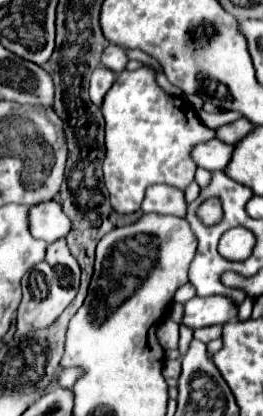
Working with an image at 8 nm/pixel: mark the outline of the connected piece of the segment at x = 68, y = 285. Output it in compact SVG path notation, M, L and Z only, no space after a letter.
M55 240L47 246L45 260L33 266L25 276L23 276L23 300L17 310L17 336L27 334L29 330L37 328L47 328L65 308L67 304L75 298L79 290L79 276L81 268L77 260L71 256L65 240Z

